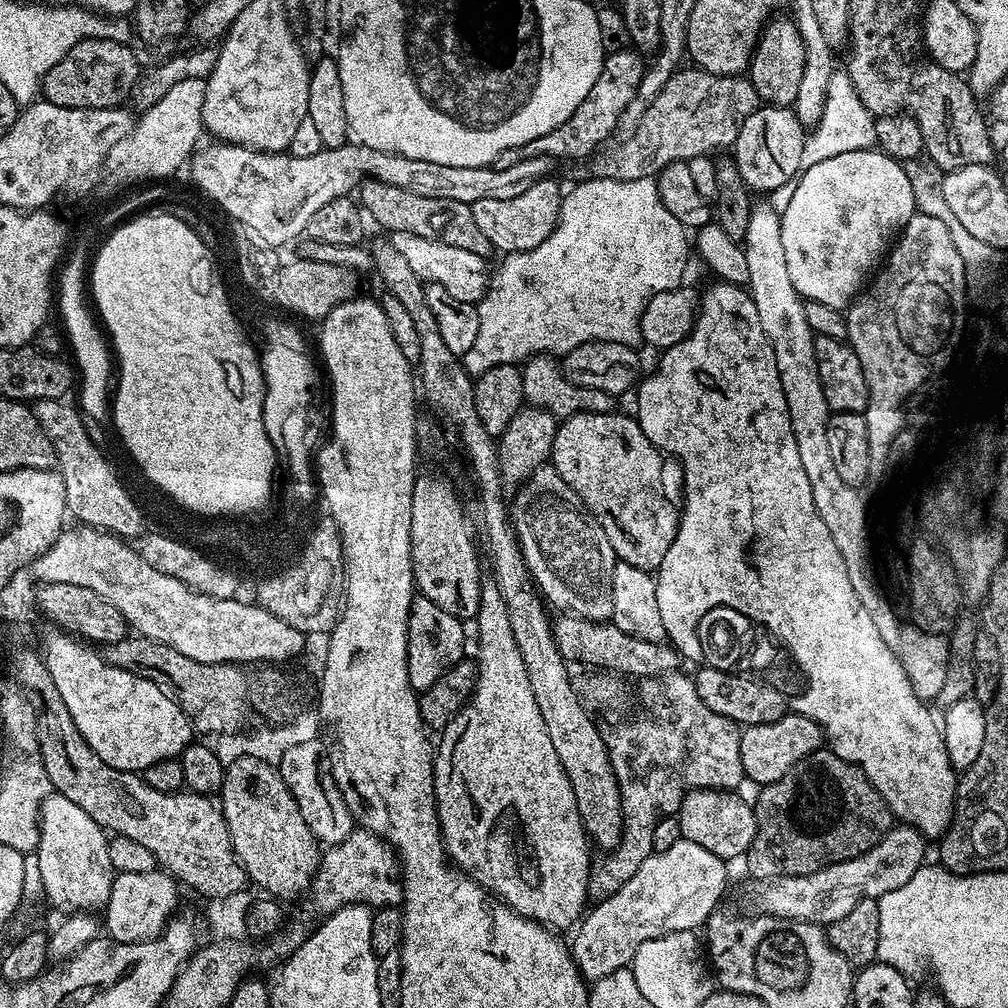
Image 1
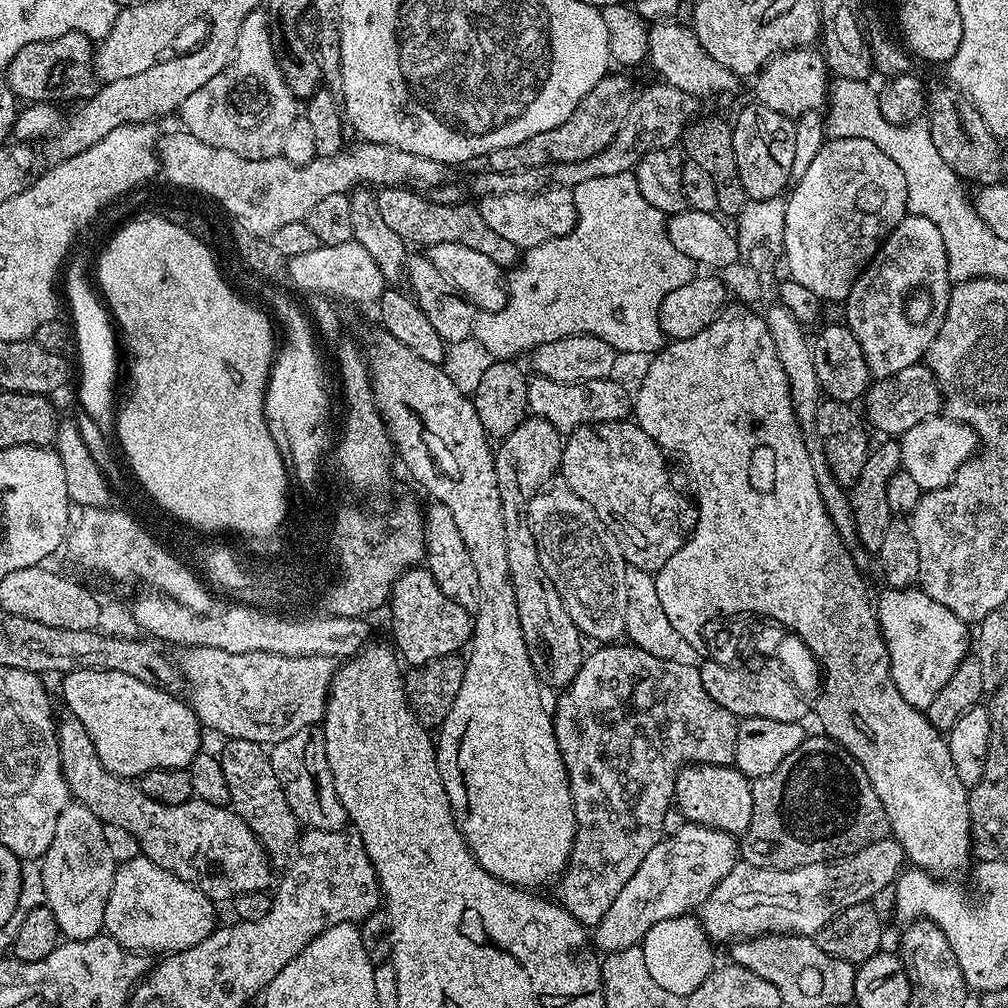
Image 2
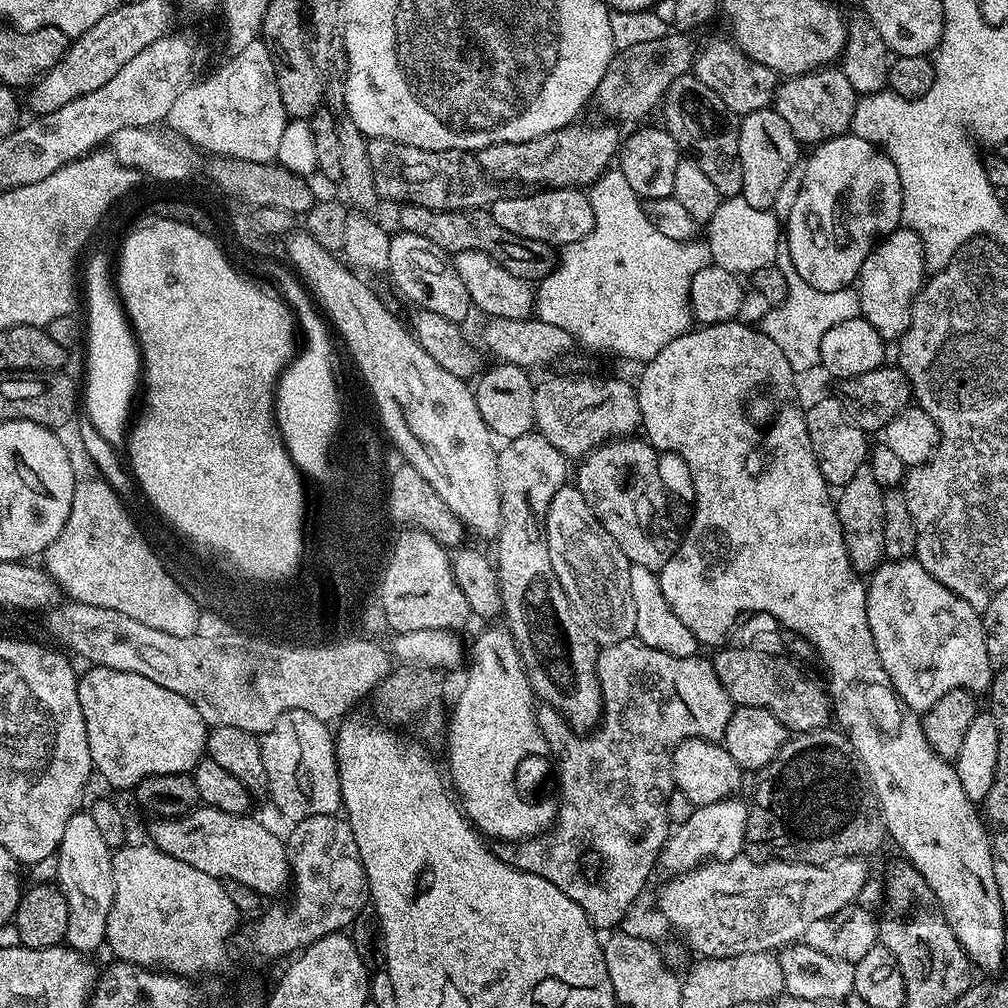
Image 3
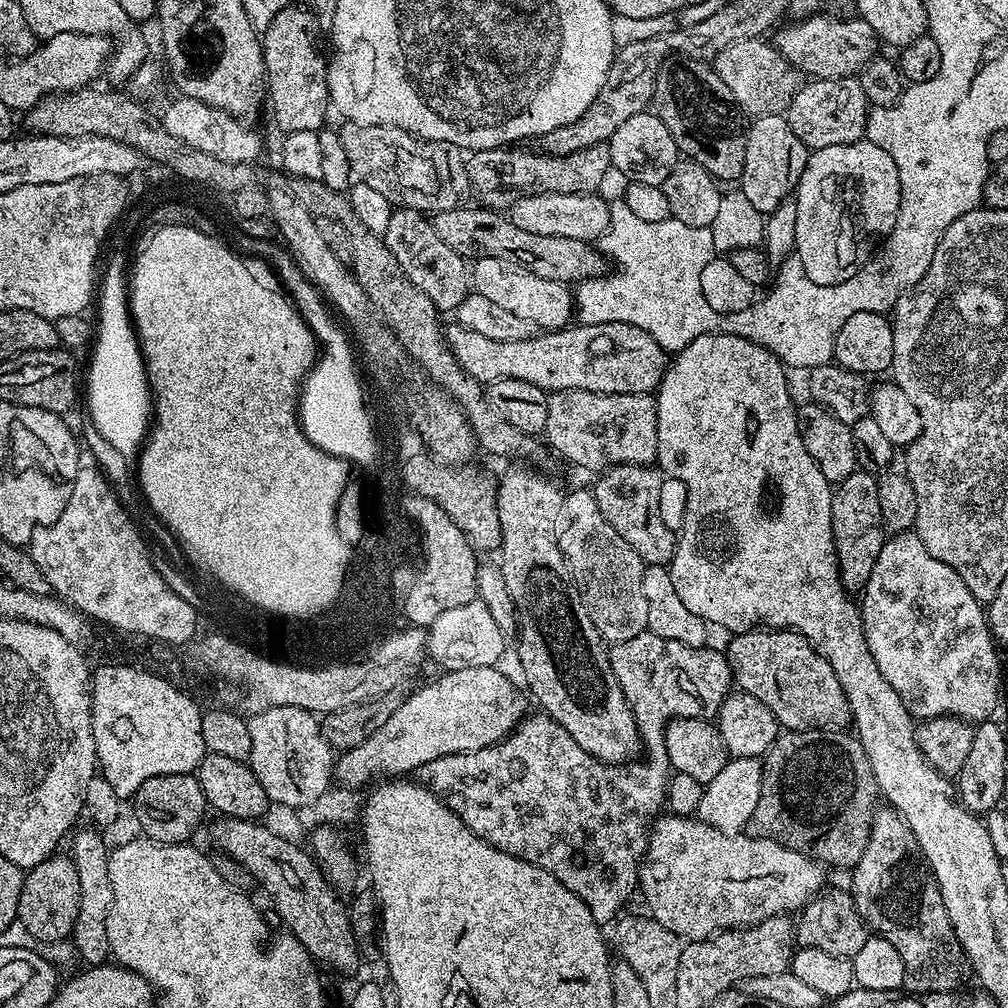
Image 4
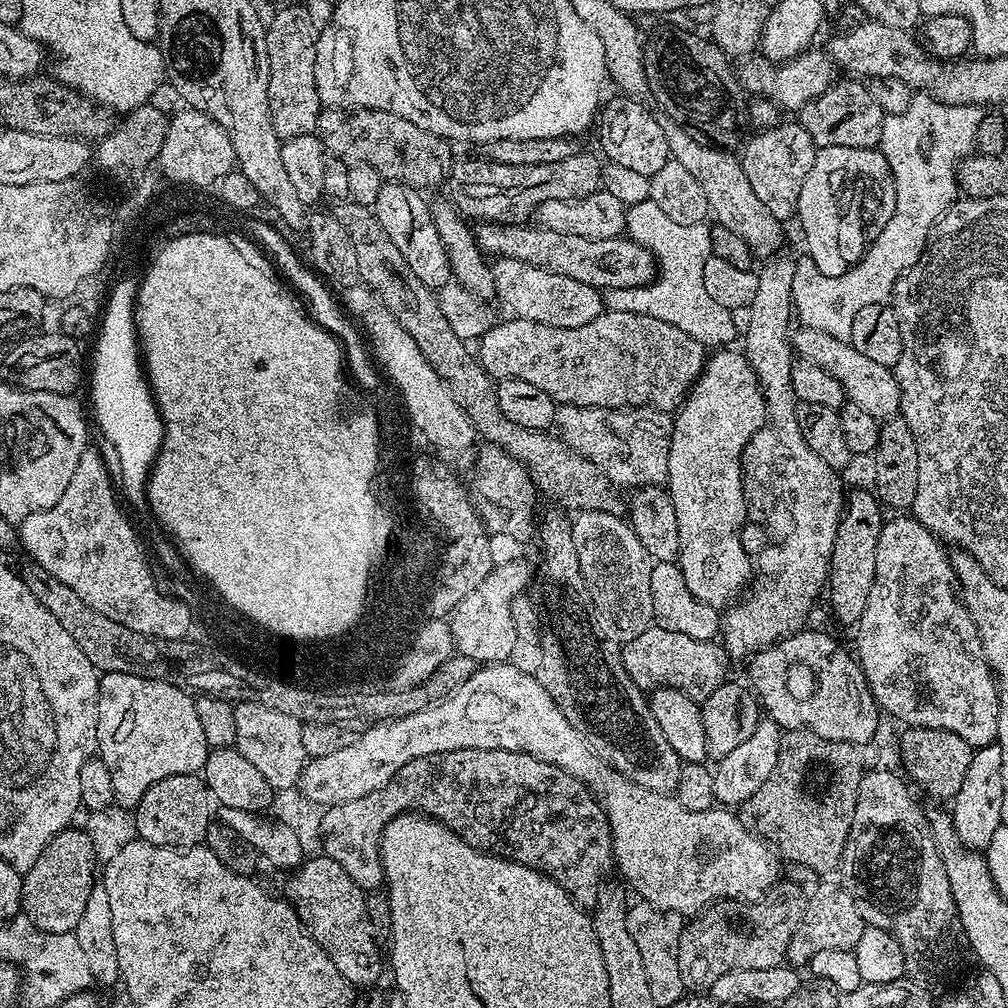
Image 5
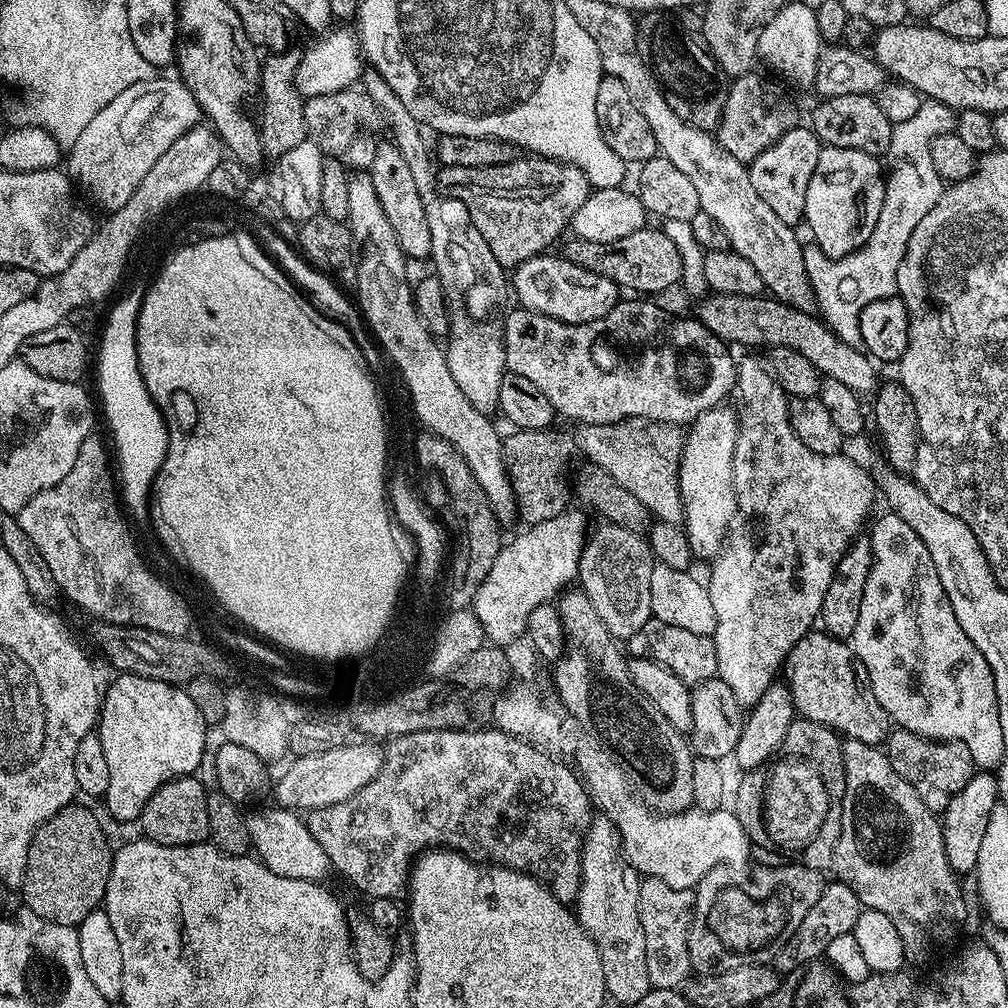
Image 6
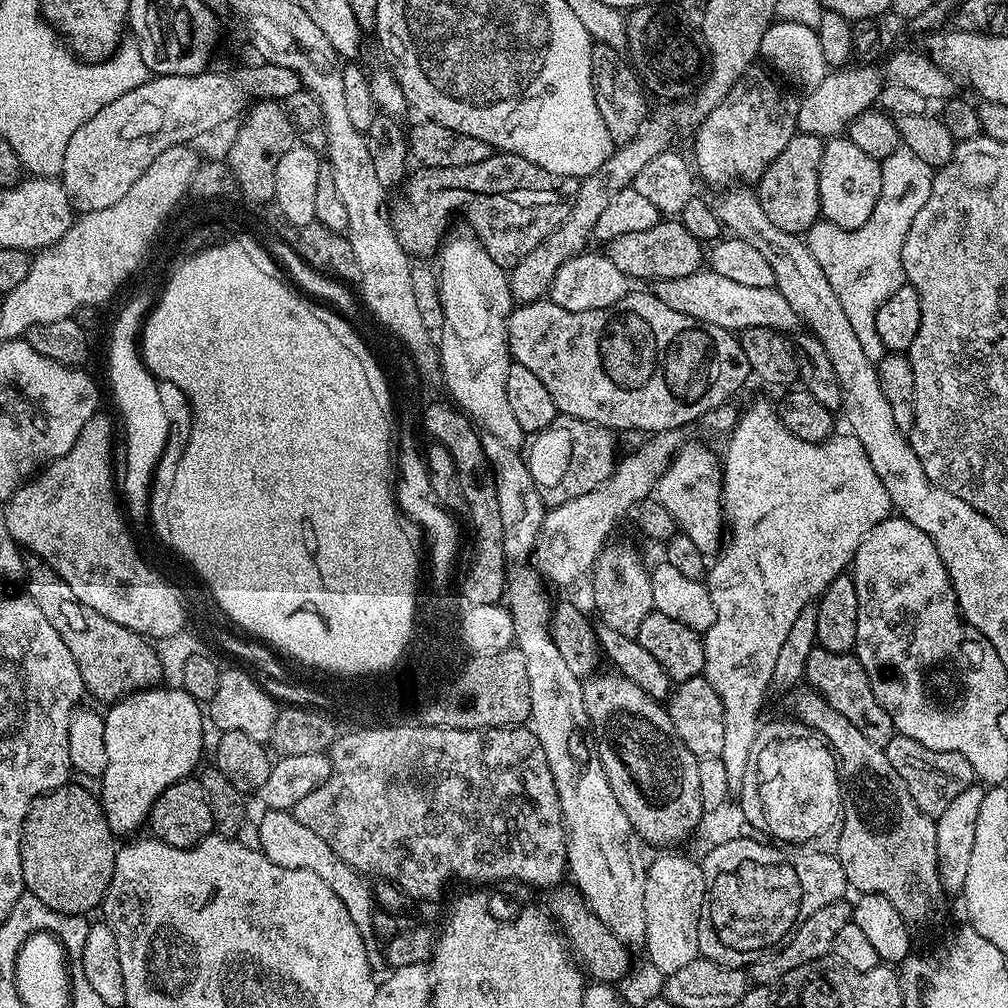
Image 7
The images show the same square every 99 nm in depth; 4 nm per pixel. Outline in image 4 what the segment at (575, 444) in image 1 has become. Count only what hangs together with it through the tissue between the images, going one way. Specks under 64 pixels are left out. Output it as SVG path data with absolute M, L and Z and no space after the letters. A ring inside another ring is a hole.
M614 464L596 480L594 495L602 518L630 542L630 546L643 558L645 565L667 565L676 552L677 533L668 529L660 513L660 491L666 483L659 467L647 464Z

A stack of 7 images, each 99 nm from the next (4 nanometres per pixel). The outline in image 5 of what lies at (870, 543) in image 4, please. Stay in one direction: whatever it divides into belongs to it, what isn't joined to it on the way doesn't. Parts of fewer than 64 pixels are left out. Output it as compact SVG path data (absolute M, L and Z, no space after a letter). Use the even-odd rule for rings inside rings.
M856 488L847 493L844 512L838 522L838 534L834 538L834 550L828 563L826 600L832 607L832 616L840 624L859 625L866 614L866 602L870 599L870 586L874 586L874 562L878 562L878 534L886 519L875 491Z

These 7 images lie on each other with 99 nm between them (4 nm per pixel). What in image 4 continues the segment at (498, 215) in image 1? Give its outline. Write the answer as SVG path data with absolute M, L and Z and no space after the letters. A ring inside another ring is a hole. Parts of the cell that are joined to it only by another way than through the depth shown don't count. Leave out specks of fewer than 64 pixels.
M539 192L533 196L519 196L511 201L506 215L514 222L514 226L527 230L529 234L550 234L554 238L578 238L596 242L610 226L610 204L602 197L595 192Z

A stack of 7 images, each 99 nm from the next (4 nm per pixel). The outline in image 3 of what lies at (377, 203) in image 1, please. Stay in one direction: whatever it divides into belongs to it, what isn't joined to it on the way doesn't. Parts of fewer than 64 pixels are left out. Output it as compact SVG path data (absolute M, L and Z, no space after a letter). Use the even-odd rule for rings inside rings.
M405 204L399 209L399 227L410 234L422 234L422 238L430 238L434 246L438 246L449 254L462 250L478 250L482 254L490 254L498 262L498 266L506 266L510 274L529 282L546 279L556 268L558 252L546 242L538 242L534 238L518 238L518 234L510 234L510 230L502 230L498 222L494 222L491 211L483 208L474 210L442 210L435 212L426 206Z

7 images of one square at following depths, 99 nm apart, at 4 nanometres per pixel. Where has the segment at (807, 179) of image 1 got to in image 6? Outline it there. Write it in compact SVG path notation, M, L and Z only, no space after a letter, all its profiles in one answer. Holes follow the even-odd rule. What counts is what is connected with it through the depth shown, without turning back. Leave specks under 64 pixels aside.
M821 147L818 166L814 166L810 186L806 186L803 223L808 224L811 239L831 260L849 256L870 238L874 222L878 222L878 214L882 214L885 179L877 157L862 150Z

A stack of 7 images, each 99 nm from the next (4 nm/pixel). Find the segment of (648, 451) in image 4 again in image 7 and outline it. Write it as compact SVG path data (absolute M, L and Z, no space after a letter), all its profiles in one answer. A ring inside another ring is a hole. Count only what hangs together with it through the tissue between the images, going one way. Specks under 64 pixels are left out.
M688 442L681 443L677 448L675 456L669 460L668 467L660 475L654 489L654 499L666 510L670 510L677 529L705 554L719 553L726 536L723 495L721 457L715 456L704 444Z

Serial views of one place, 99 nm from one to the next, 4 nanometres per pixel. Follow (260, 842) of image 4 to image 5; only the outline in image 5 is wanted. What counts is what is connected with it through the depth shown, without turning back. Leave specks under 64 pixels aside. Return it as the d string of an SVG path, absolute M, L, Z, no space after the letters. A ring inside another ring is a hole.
M323 854L307 857L289 876L292 877L288 880L287 899L314 942L326 950L330 962L338 966L338 974L342 974L348 984L357 989L370 987L379 978L380 971L383 968L385 971L386 964L380 961L381 941L372 933L365 889L359 888L334 858Z

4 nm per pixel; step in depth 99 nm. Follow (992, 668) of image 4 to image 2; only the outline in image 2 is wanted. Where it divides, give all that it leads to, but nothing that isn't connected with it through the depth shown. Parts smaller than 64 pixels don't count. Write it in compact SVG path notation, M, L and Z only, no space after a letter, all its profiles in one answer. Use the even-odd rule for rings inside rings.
M885 587L883 591L884 593L880 597L875 597L874 611L876 621L880 623L880 634L884 637L884 645L888 651L888 669L894 678L894 686L898 686L898 694L902 694L902 698L906 698L906 702L910 702L910 706L926 710L930 706L930 702L934 702L938 690L942 690L942 686L946 686L950 674L954 674L954 670L958 670L964 657L969 655L969 625L965 624L962 618L958 618L958 614L954 614L952 610L946 610L946 606L942 606L942 602L934 602L934 598L921 592L919 587Z

